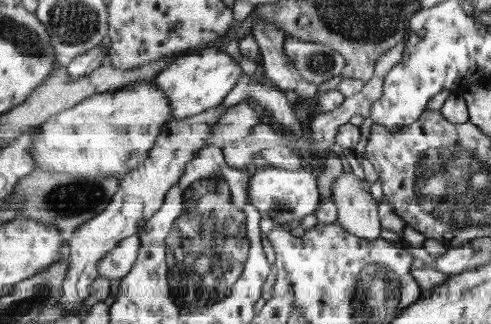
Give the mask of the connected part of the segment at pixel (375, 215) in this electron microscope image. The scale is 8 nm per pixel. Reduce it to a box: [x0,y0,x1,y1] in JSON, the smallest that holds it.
[332,173,382,240]

